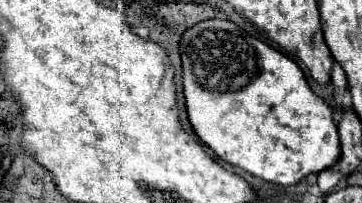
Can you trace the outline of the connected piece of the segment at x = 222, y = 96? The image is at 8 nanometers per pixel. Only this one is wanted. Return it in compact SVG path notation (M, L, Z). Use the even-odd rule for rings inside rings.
M205 20L181 38L183 88L187 114L197 136L225 162L273 184L293 186L309 174L333 168L341 158L341 144L333 110L307 84L301 68L275 48L249 36L229 20Z

